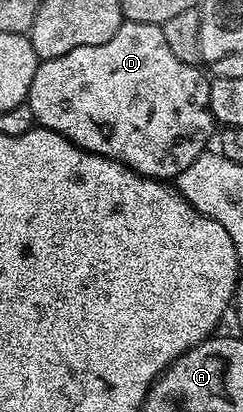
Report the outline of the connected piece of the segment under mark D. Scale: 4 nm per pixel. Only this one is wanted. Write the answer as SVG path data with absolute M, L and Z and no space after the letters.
M124 21L117 29L117 33L105 45L81 45L81 49L73 49L61 57L42 60L39 68L33 73L33 85L27 94L26 106L31 107L30 118L36 119L38 126L44 131L56 131L64 139L70 139L76 146L82 147L84 151L93 155L104 155L107 159L114 159L117 163L124 163L126 167L144 179L157 179L160 181L178 180L179 174L193 161L197 161L208 150L207 143L215 129L214 115L211 112L209 103L209 89L211 88L210 78L200 69L200 71L189 65L187 62L178 59L175 51L171 48L171 43L167 40L168 32L162 26L149 23L133 23Z

